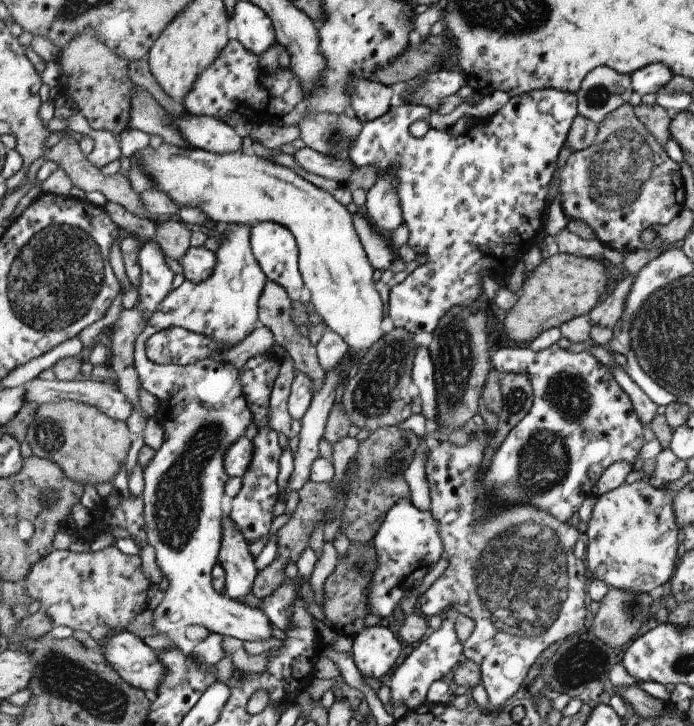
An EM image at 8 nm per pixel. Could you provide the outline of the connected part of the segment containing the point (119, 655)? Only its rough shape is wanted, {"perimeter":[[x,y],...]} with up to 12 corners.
{"perimeter":[[131,632],[102,644],[109,664],[141,690],[167,676],[149,644]]}

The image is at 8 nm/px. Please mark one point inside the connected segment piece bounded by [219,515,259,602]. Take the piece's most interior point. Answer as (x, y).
(235, 556)

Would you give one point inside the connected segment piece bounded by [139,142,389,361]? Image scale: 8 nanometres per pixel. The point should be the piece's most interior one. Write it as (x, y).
(232, 188)

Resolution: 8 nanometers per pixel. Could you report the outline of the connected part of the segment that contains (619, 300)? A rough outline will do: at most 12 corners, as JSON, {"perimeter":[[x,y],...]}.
{"perimeter":[[625,274],[611,294],[589,312],[589,324],[613,329],[624,312],[633,276]]}

